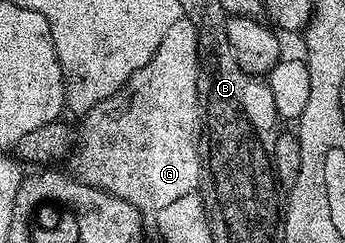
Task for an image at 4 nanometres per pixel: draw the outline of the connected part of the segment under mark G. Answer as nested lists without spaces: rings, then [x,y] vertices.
[[[180,18],[171,23],[169,34],[161,38],[161,46],[151,53],[145,66],[131,75],[112,96],[99,100],[82,113],[83,125],[77,128],[77,143],[69,156],[74,179],[129,202],[143,214],[158,214],[175,199],[196,191],[201,184],[201,148],[195,145],[197,117],[201,112],[198,77],[197,34],[186,18]]]

